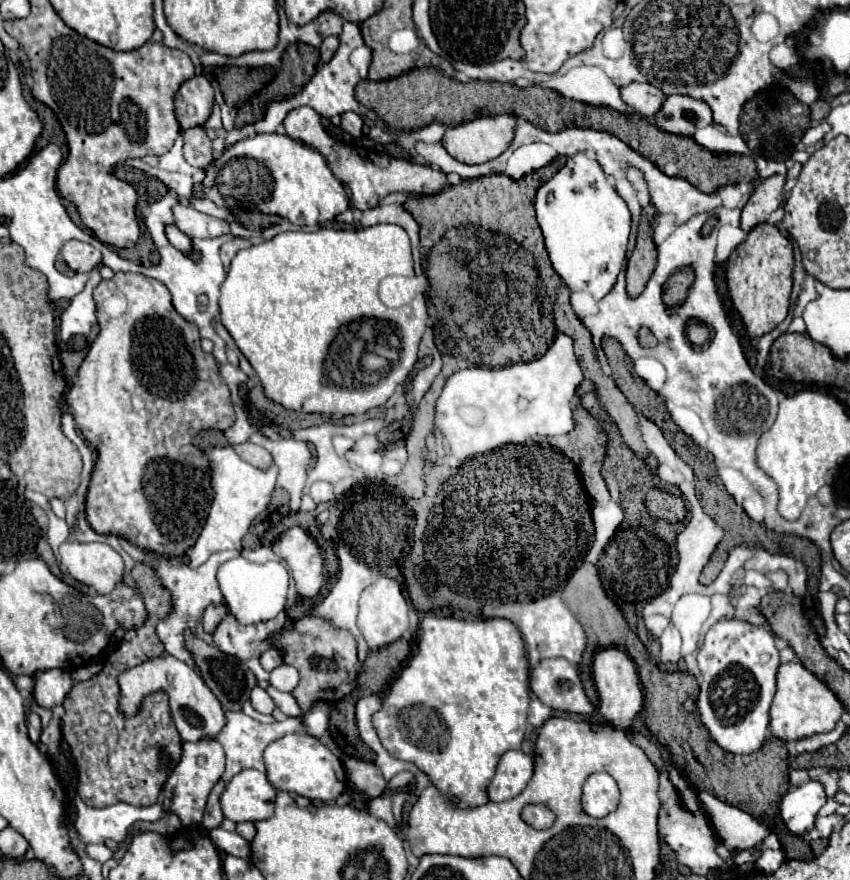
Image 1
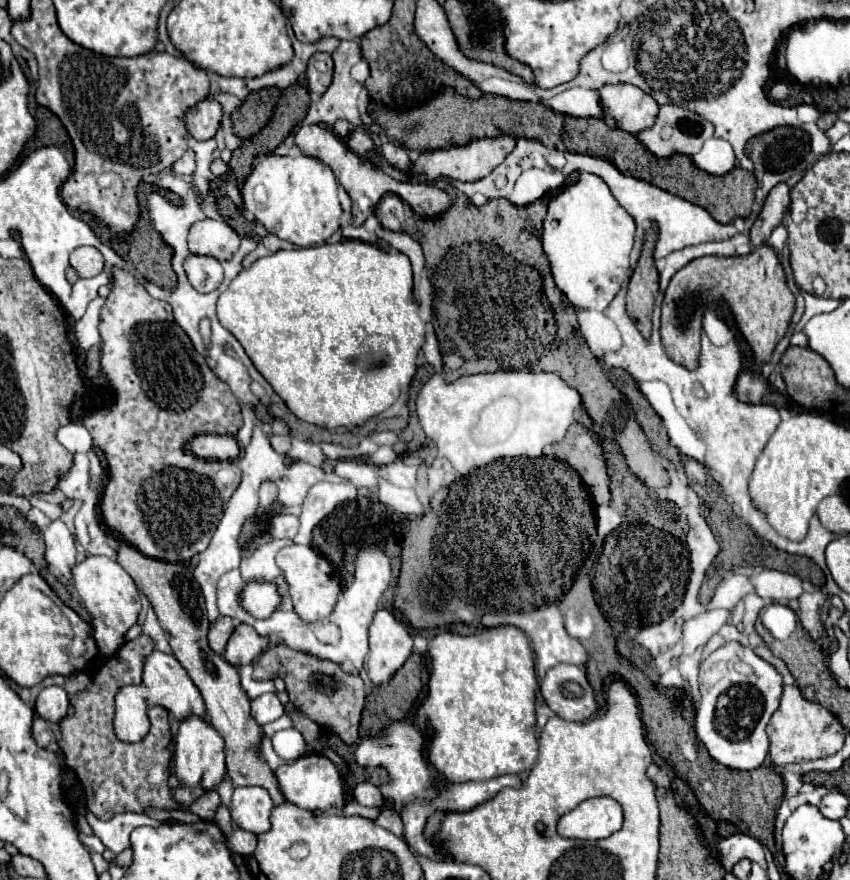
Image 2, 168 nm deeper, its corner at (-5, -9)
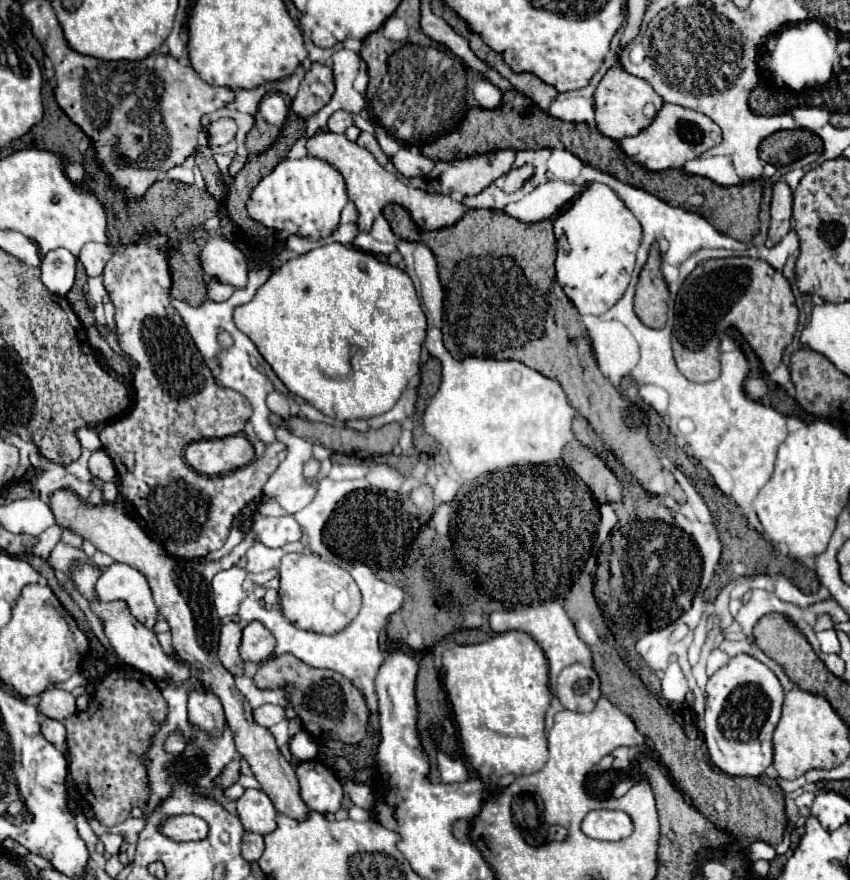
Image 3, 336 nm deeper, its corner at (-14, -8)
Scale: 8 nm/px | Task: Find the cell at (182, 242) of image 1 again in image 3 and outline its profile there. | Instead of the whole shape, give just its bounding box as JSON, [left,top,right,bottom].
[206,278,234,302]

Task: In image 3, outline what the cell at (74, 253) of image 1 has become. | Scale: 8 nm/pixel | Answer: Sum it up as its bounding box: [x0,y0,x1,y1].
[78,242,114,276]

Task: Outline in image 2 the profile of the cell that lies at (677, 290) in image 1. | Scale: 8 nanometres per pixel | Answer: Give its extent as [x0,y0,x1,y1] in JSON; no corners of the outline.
[661,245,795,369]

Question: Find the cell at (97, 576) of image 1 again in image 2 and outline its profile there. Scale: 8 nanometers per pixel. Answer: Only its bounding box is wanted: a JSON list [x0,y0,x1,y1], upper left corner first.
[71,555,141,657]

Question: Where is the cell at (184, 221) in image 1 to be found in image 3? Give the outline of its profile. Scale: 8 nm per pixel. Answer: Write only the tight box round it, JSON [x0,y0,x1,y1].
[200,236,248,288]

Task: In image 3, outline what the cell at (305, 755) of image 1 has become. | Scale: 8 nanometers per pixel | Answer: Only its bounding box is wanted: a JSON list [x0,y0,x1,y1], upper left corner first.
[296,760,344,814]

